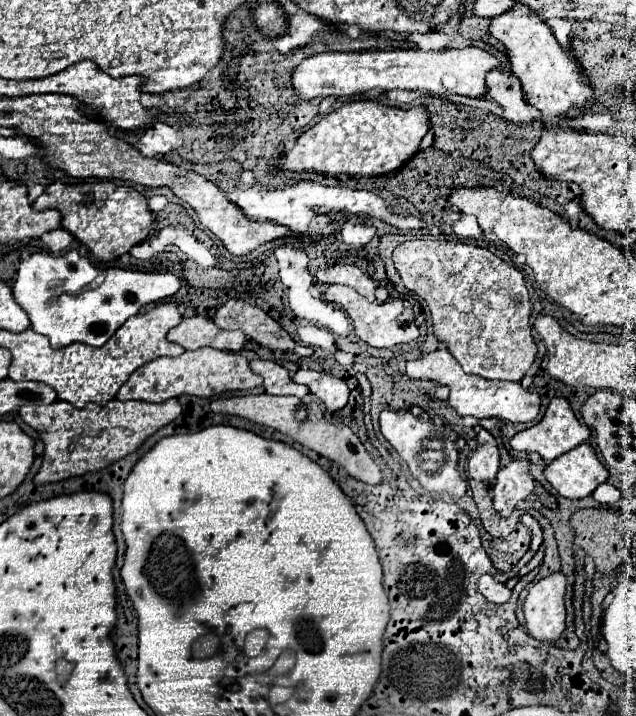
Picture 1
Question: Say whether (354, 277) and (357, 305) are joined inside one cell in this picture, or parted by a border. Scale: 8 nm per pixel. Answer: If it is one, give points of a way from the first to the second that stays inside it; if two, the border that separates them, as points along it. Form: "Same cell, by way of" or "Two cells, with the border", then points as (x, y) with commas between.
Two cells, with the border (328, 285), (343, 284), (350, 286), (350, 288), (356, 290), (358, 294), (367, 298), (370, 302), (375, 301)

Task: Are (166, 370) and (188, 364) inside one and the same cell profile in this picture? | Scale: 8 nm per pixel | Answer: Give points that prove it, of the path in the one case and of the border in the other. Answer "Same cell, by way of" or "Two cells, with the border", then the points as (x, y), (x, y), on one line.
Same cell, by way of (177, 364)

